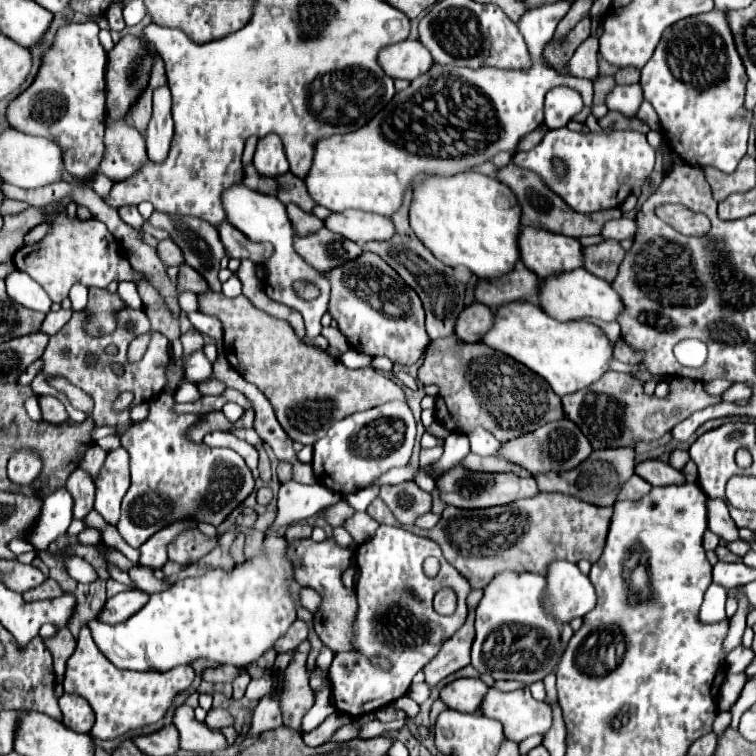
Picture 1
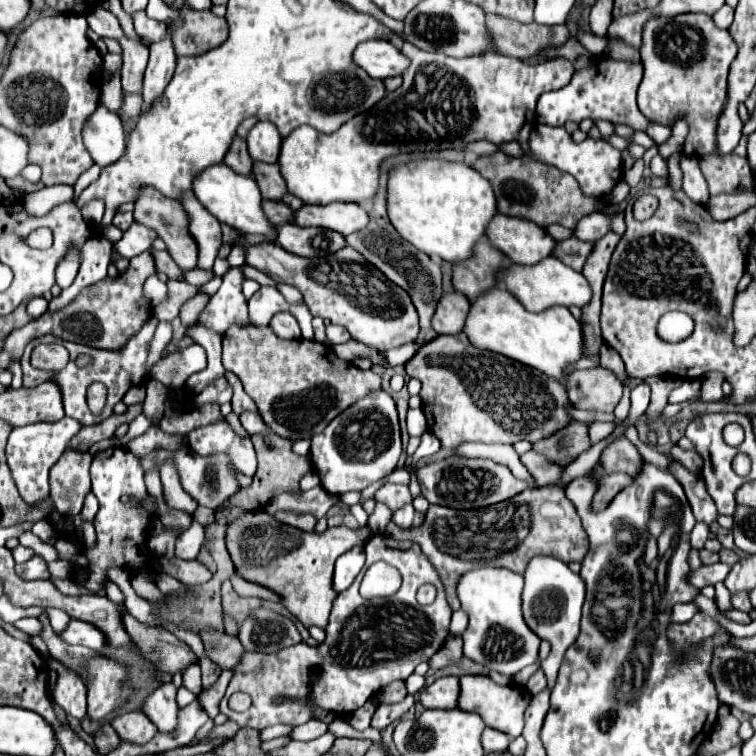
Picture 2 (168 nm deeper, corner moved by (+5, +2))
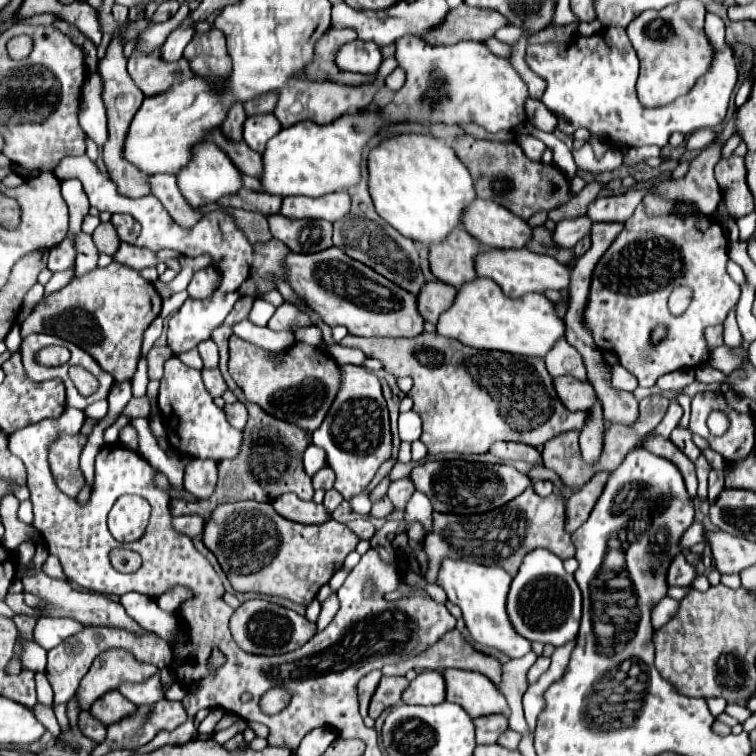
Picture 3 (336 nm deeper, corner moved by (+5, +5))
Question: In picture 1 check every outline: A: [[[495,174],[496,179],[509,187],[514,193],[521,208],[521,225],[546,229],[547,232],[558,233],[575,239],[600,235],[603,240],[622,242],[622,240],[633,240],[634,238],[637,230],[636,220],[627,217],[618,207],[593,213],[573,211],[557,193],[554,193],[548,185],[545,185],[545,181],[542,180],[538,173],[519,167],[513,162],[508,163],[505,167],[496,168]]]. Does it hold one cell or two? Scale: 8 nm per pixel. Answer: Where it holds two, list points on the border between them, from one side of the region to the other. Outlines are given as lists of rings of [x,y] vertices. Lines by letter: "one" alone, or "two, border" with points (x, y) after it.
A: two, border (624, 215), (618, 218), (610, 218), (601, 227), (599, 234)

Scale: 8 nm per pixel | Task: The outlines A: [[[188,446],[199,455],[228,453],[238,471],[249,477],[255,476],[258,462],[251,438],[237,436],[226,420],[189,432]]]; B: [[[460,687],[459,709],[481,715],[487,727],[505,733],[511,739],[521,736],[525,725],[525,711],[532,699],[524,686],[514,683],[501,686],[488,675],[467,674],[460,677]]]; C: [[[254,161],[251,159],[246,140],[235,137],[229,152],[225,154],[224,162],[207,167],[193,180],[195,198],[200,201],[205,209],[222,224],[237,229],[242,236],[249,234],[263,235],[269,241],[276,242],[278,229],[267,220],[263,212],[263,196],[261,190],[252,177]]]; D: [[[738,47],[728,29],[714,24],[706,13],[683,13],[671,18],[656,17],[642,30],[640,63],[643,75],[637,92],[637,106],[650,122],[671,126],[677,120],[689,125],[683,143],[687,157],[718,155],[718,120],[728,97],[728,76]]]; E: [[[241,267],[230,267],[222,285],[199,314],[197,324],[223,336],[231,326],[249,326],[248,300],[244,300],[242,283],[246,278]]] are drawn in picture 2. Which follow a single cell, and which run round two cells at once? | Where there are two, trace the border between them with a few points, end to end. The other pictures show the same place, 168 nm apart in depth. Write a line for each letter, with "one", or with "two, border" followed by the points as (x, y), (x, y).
A: one
B: one
C: two, border (223, 162), (238, 174), (251, 176)
D: one
E: one

